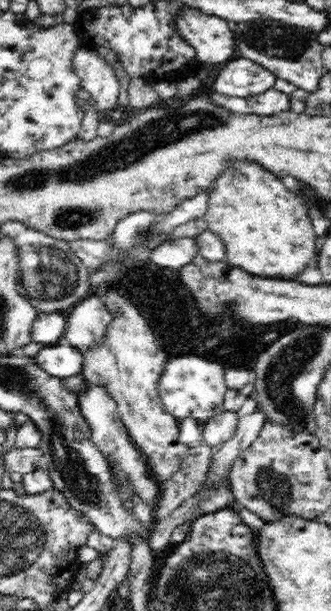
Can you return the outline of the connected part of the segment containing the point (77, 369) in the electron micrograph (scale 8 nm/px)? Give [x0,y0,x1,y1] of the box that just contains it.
[33,341,84,379]

